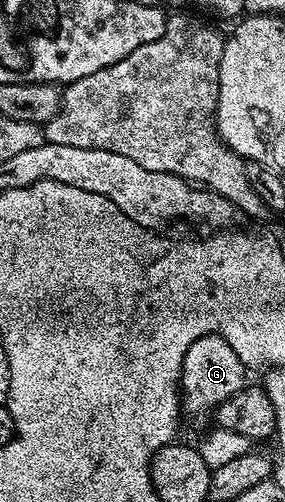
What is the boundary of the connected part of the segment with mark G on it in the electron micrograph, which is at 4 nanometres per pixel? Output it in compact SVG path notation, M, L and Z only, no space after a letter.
M204 336L191 346L187 346L187 354L183 358L183 370L181 371L181 382L179 395L181 406L186 417L205 416L216 413L224 400L236 396L242 388L246 387L245 372L247 365L231 350L227 340L221 336Z

